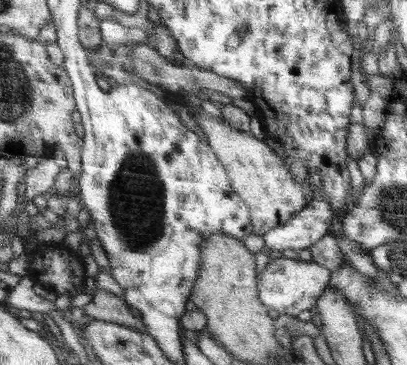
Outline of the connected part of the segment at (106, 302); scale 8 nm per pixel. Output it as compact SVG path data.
M98 289L92 300L84 306L87 320L103 320L126 325L137 331L144 330L143 320L134 317L125 300L106 290Z

